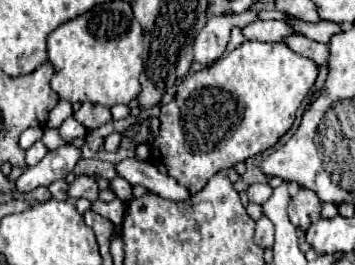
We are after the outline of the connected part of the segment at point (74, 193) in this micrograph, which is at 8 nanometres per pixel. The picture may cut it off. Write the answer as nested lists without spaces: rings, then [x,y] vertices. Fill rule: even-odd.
[[[78,176],[74,180],[74,184],[70,184],[70,190],[68,190],[68,196],[70,198],[86,198],[90,202],[98,200],[98,184],[96,184],[96,178],[92,176]]]

